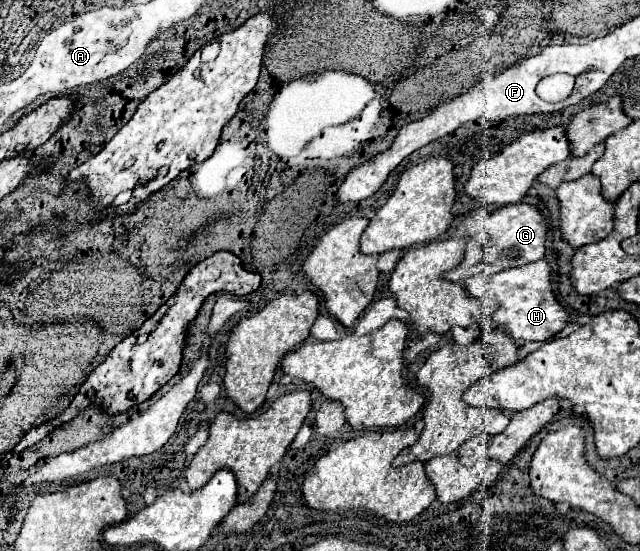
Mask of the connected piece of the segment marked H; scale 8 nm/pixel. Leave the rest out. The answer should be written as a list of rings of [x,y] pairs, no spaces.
[[[546,258],[520,268],[508,268],[492,276],[470,276],[464,286],[476,298],[488,302],[490,296],[498,302],[498,310],[490,318],[496,326],[504,326],[506,332],[512,334],[516,340],[550,340],[570,320],[570,310],[562,306],[562,302],[556,298],[556,292],[552,290],[552,266]]]

